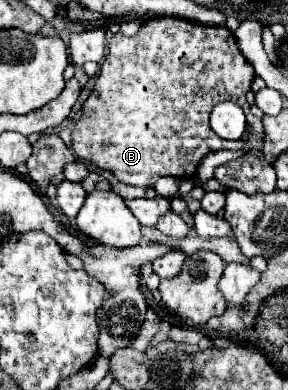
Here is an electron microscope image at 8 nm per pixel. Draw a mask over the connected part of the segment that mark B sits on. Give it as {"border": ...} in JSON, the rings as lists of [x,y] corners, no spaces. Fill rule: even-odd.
{"border":[[[155,17],[141,25],[141,31],[133,37],[115,33],[109,41],[109,53],[101,65],[99,77],[87,101],[83,103],[83,115],[75,121],[71,133],[71,147],[75,155],[103,171],[113,173],[119,181],[129,185],[151,187],[159,177],[171,175],[177,179],[191,179],[201,159],[219,149],[261,149],[263,131],[261,119],[253,117],[245,99],[255,77],[253,65],[241,55],[233,33],[227,27],[201,25],[177,17]],[[223,101],[237,103],[253,129],[247,145],[243,141],[221,139],[209,125],[211,109]]]}

